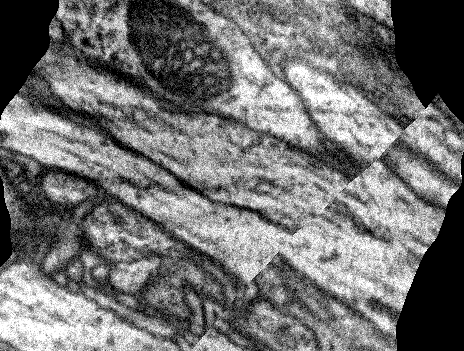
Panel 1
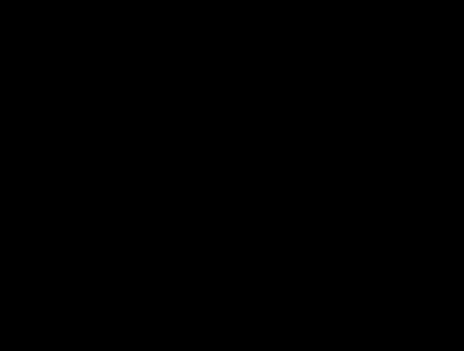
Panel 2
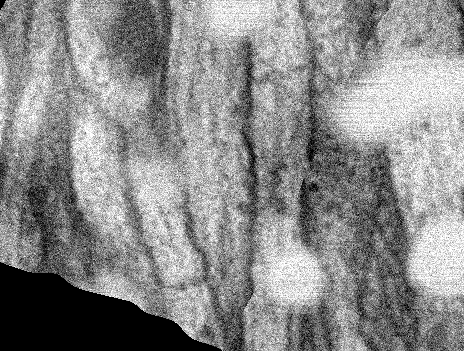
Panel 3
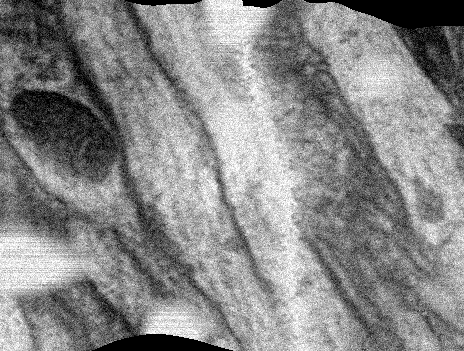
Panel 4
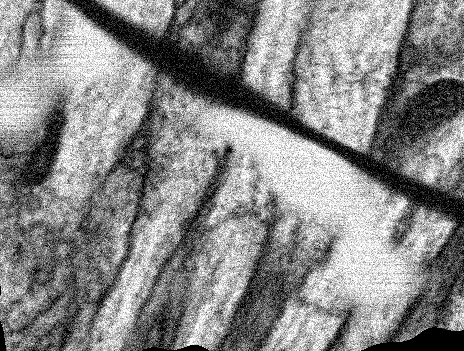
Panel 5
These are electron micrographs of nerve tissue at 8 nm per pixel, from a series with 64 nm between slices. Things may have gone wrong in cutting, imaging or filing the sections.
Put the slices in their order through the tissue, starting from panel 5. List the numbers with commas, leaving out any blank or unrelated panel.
5, 3, 4, 1

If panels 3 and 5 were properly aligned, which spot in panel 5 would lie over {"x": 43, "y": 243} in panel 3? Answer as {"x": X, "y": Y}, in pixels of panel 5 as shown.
{"x": 448, "y": 303}

